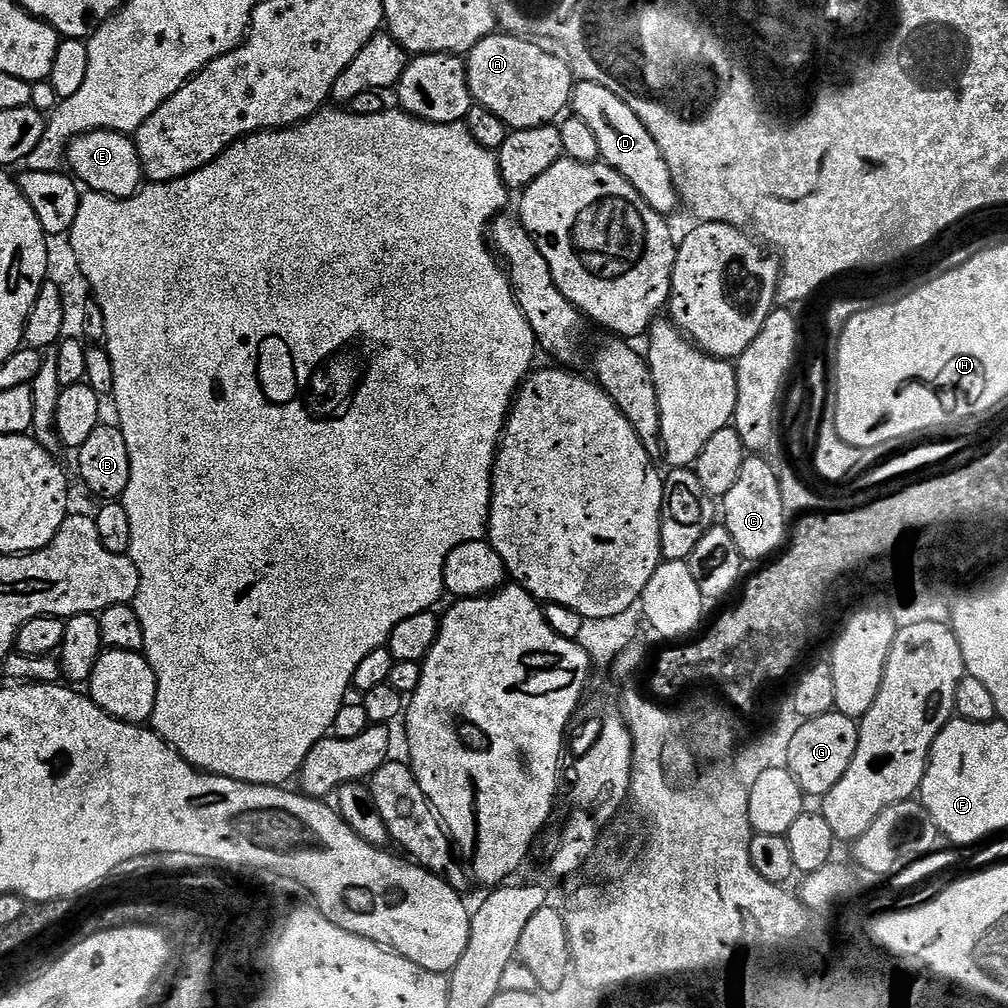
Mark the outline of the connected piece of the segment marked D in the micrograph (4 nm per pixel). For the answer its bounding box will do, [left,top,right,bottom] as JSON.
[570,80,678,214]

